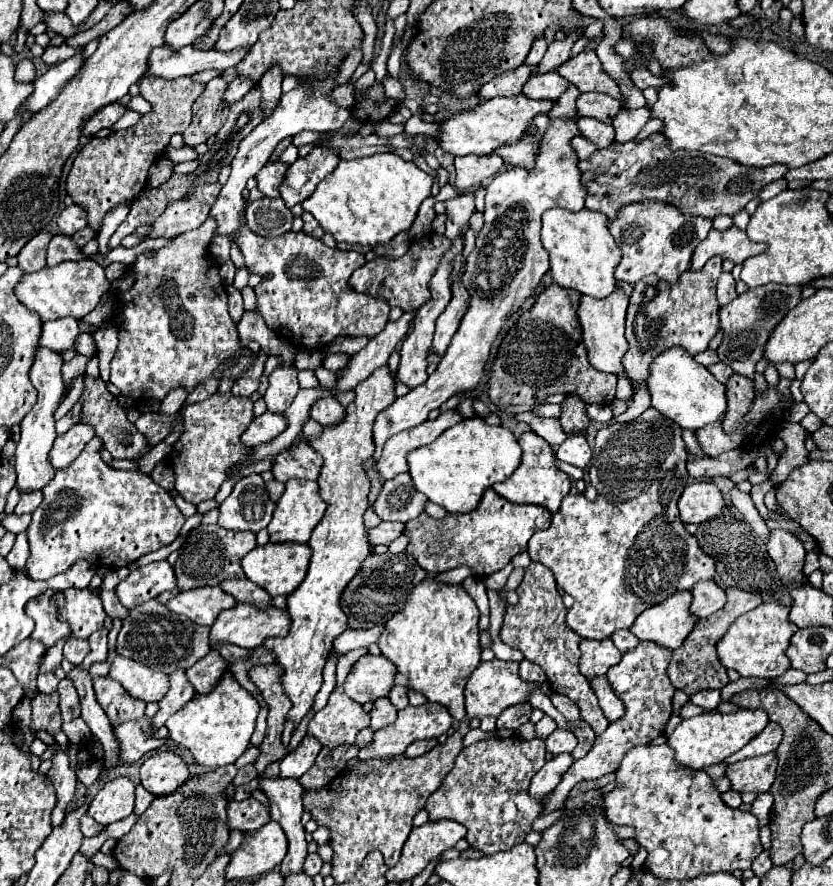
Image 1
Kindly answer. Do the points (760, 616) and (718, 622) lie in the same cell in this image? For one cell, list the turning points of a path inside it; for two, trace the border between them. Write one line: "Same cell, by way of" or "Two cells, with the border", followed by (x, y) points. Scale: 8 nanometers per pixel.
Two cells, with the border (726, 669), (719, 661), (716, 652), (717, 643), (737, 620), (737, 617), (752, 611), (764, 602)

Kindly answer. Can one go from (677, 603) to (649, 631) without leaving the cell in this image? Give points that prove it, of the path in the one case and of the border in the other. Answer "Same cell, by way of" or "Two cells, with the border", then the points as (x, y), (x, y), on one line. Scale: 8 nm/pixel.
Same cell, by way of (667, 620)

